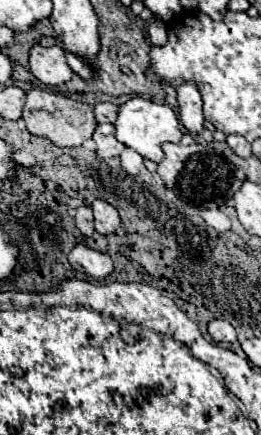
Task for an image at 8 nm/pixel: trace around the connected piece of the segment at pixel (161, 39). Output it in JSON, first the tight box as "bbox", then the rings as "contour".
{"bbox":[147,20,167,46],"contour":[[[153,20],[149,30],[147,30],[149,38],[151,38],[151,44],[155,46],[163,46],[167,42],[167,30],[165,30],[165,22],[163,20]]]}

